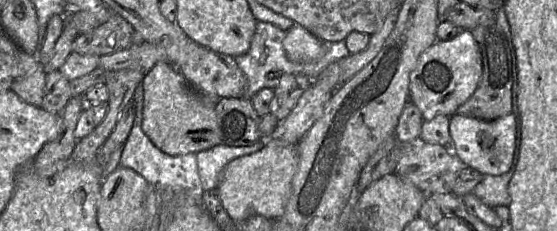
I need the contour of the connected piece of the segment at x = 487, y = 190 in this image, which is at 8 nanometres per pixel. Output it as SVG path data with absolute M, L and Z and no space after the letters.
M514 155L511 168L499 176L484 175L482 181L472 190L472 193L486 205L496 208L509 206L511 202L509 183L515 173L519 158Z

